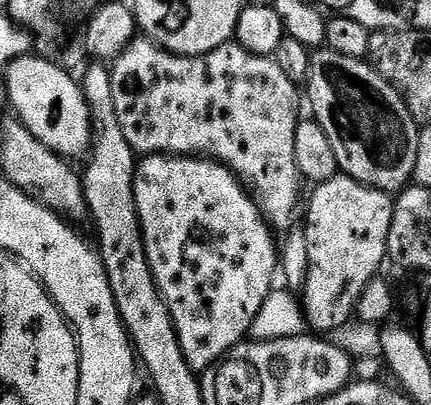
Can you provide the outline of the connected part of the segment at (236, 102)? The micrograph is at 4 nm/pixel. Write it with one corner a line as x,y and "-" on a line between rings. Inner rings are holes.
141,35
138,36
137,40
131,43
131,47
129,47
127,51
123,53
120,59
112,64
111,72
113,74
111,92
115,94
115,115
119,119
119,127
123,127
123,135
127,135
127,143
131,143
131,147
133,148
134,153
138,155
176,155
179,157
203,157
211,161
218,161
220,165
226,165
226,167
228,167
236,177
241,178
241,184
244,185
250,193
252,193
254,201
257,202
261,212
265,215
265,220
269,222
270,226
272,226
274,230
280,231
280,229
286,229
286,231
289,231
298,224
297,208
299,208
300,205
302,208
303,205
303,193
301,197
301,185
303,186
303,178
301,172
299,171
299,163
295,163
295,131
297,130
297,126
303,117
303,114
301,114
301,101
303,105
303,97
302,94
301,97
299,94
297,94
300,93
299,86
291,79
287,79
286,73
283,72
283,67
279,67
279,63
276,61
276,59
273,57
260,57
251,51
247,51
242,45
236,43
230,43
224,45
223,47
219,47
215,51
206,53
204,57
181,57
178,53
173,53
171,50
165,49
163,46
157,44
156,41
150,41
148,37

